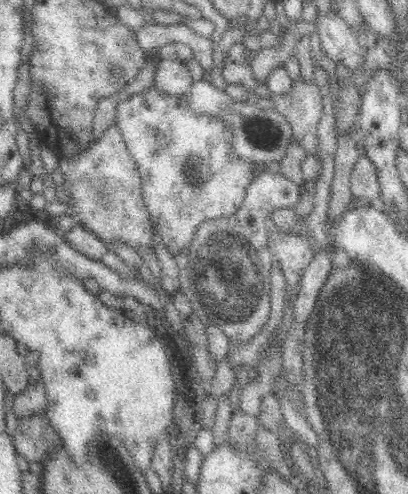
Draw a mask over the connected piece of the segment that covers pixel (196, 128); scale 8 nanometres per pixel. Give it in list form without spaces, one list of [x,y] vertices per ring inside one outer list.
[[[151,87],[120,103],[116,111],[117,125],[125,137],[125,144],[136,165],[142,185],[142,196],[156,230],[165,247],[175,256],[188,249],[199,224],[205,220],[231,215],[241,207],[245,189],[253,177],[263,172],[262,165],[240,159],[232,149],[231,130],[223,120],[196,116],[189,110],[185,96],[170,96]]]

